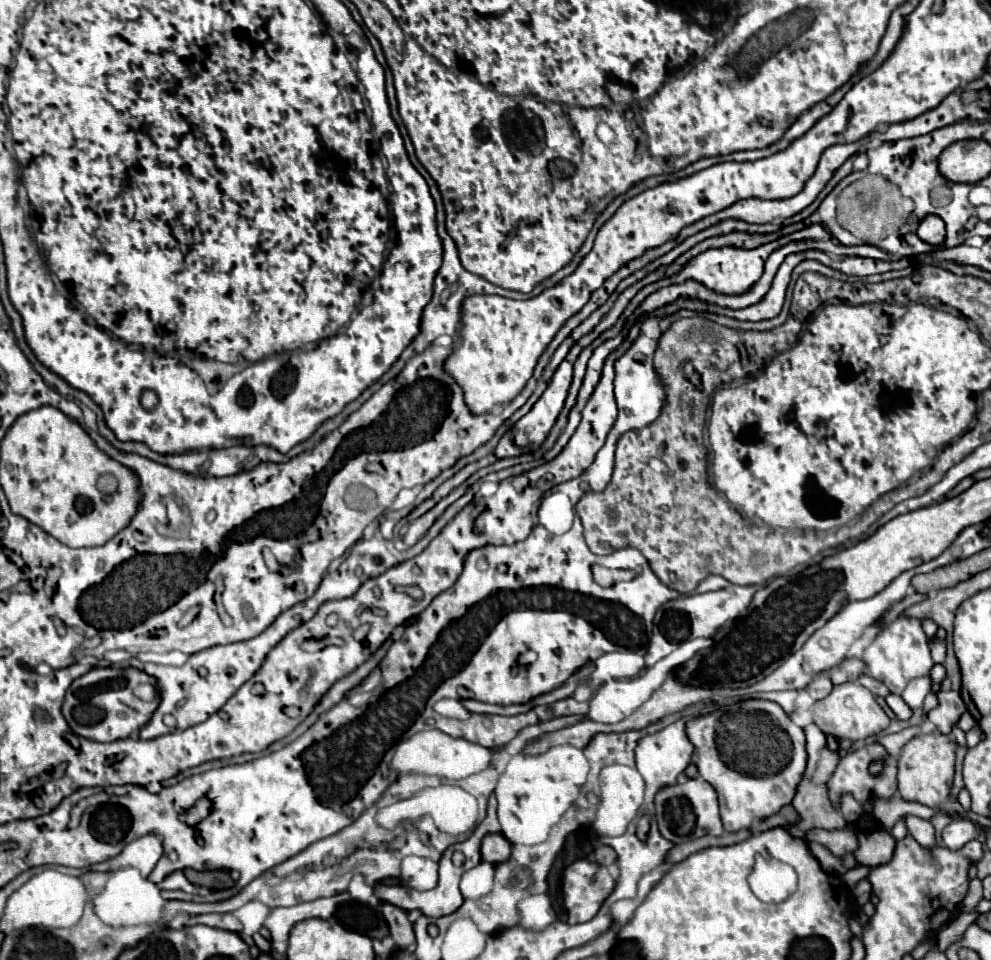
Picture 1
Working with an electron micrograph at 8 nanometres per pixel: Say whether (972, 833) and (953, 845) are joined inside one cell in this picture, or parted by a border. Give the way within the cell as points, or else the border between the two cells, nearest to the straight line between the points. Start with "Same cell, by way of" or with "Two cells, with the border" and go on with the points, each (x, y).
Same cell, by way of (962, 837)

